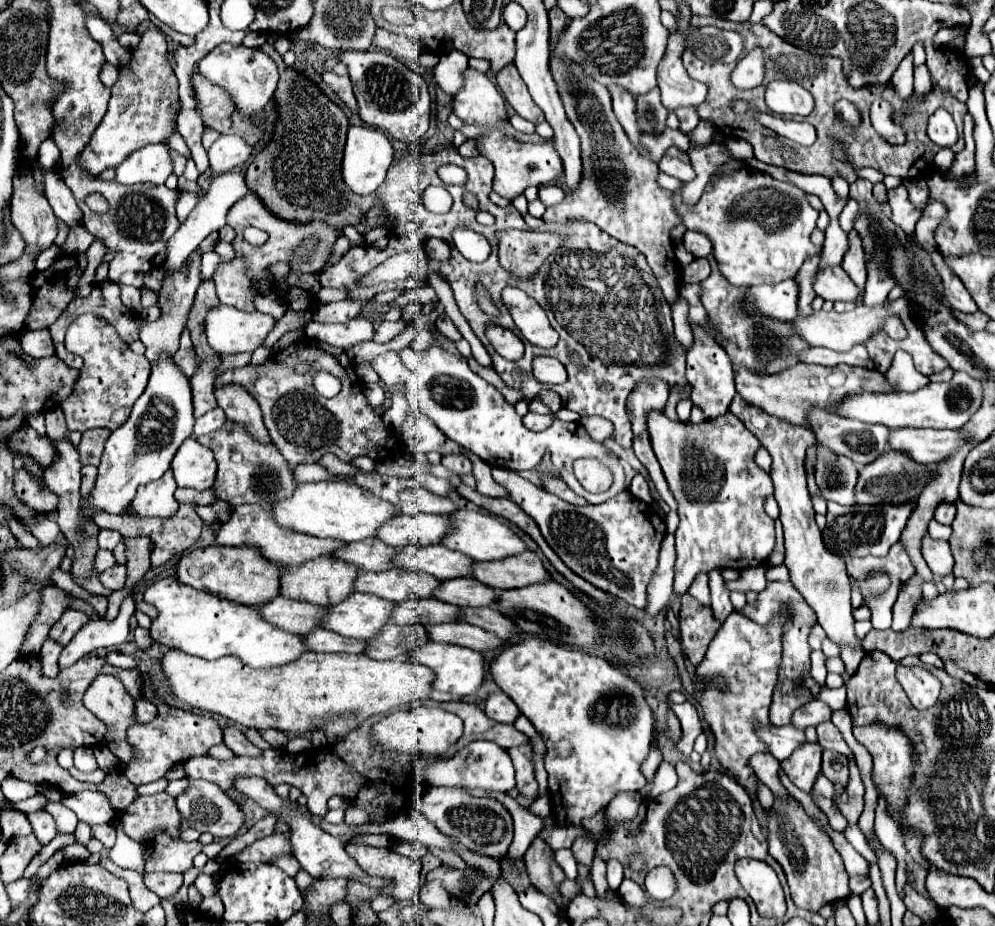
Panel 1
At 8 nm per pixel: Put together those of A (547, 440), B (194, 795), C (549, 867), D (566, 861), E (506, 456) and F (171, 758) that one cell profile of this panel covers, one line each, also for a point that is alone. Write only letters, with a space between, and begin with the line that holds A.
A E
B
C
D
F

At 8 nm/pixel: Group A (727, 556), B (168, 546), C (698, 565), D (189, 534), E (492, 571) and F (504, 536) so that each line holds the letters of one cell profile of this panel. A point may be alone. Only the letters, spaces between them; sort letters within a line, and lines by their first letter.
A C
B D
E
F

